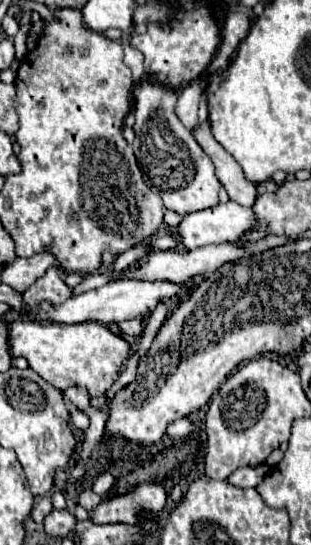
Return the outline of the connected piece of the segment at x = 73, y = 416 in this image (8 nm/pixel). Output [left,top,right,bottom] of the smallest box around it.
[70,409,90,432]

